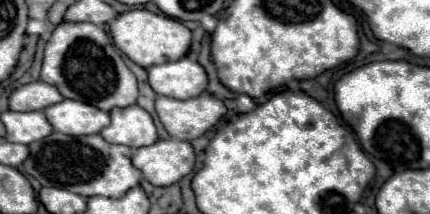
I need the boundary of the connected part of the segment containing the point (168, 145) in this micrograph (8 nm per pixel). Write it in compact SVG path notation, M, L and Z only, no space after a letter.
M174 138L136 148L132 156L132 164L156 186L170 186L182 180L194 170L194 162L196 154L192 144Z

